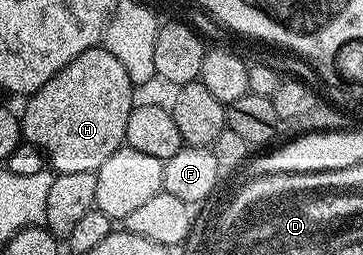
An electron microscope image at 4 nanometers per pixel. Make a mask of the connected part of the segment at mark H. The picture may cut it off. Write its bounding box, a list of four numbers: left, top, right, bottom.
[21,47,136,174]

